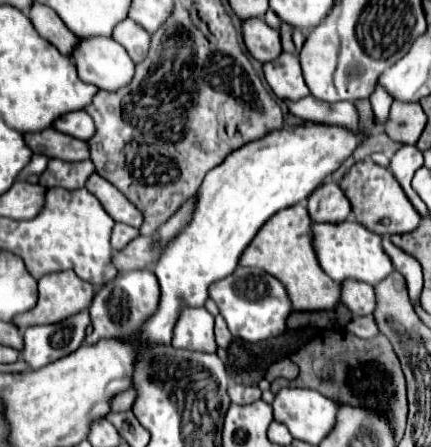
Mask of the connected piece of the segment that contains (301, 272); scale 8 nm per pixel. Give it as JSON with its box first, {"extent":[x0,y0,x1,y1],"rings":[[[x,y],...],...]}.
{"extent":[241,203,341,311],"rings":[[[297,203],[295,207],[287,207],[275,213],[251,245],[241,255],[243,267],[261,267],[267,273],[273,273],[287,289],[291,303],[297,311],[327,311],[335,309],[341,303],[341,283],[333,281],[319,265],[317,253],[313,249],[313,221],[307,213],[305,203]]]}

